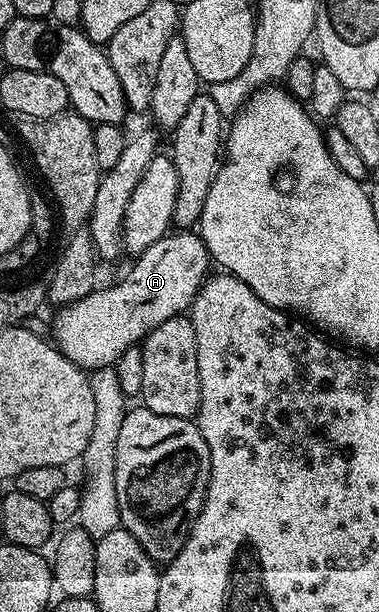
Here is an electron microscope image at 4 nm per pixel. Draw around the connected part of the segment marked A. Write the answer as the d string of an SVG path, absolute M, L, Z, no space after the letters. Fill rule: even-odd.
M175 230L162 236L153 246L134 257L135 265L124 274L123 280L116 282L112 288L96 287L85 298L72 304L62 305L51 324L53 343L75 365L84 370L94 370L114 365L116 360L125 354L125 350L136 347L144 336L148 336L161 322L169 322L169 318L184 315L199 293L199 287L209 275L213 261L207 247L203 245L203 237L191 230Z

